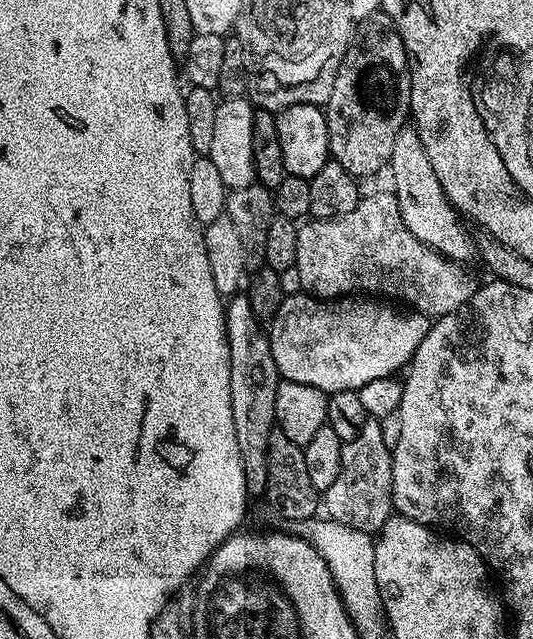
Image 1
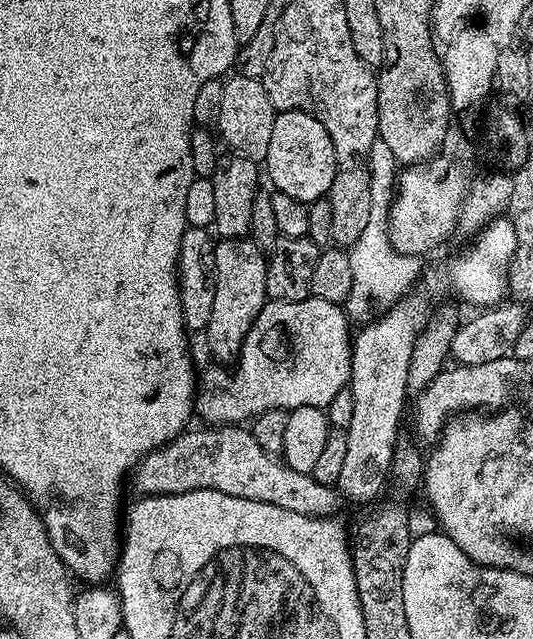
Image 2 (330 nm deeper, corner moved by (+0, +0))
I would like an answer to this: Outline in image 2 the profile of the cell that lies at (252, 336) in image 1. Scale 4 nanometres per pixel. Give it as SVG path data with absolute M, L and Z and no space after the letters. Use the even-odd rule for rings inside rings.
M249 238L239 240L221 239L214 250L214 274L216 275L216 289L214 290L214 310L210 313L210 322L206 329L208 348L212 351L213 361L228 366L239 357L242 346L246 342L246 334L250 334L250 326L258 318L268 300L266 290L266 274L268 273L268 256Z

